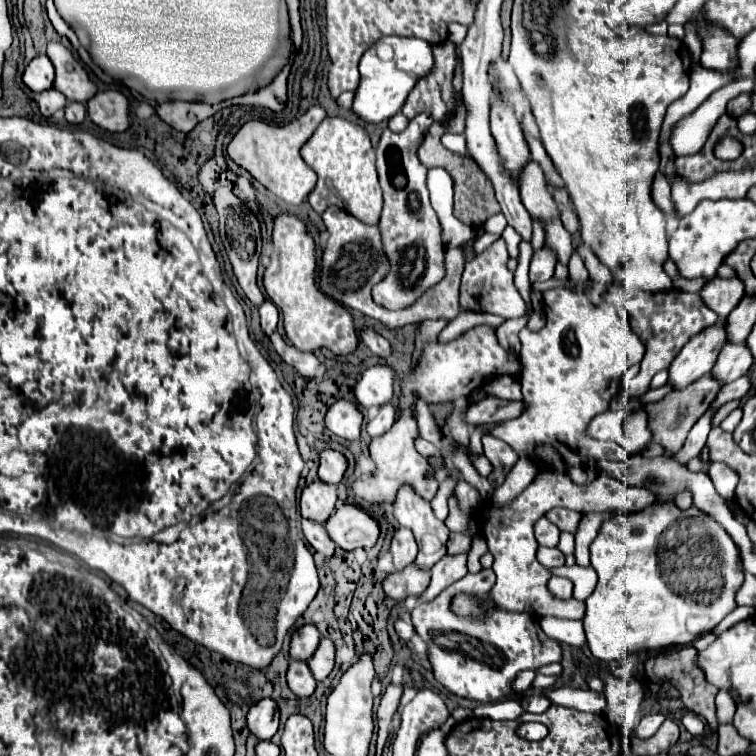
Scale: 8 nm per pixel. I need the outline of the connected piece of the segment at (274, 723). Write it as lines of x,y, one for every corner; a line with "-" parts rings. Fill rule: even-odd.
262,698
248,710
248,728
258,740
270,740
278,732
278,706
272,698

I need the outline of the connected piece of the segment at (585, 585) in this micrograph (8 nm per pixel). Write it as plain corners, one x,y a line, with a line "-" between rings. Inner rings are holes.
578,564
574,566
560,566
560,568
551,569
552,575
564,576
574,582
574,598
576,600
586,600
594,588
596,588
596,574
594,568
582,568

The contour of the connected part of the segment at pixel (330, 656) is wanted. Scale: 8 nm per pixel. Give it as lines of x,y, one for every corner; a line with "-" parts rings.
330,638
320,640
320,646
312,654
312,658
308,660
308,666
318,682
324,680
332,672
332,668
334,668
334,642

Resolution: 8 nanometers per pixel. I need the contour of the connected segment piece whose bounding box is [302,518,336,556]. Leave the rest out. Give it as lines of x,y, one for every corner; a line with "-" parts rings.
304,518
302,520
302,532
304,532
304,538
308,540
308,544
316,550
316,552
322,552
324,556
332,556
334,554
334,542
332,538
328,536
326,528
322,522
316,522
316,520
308,520

